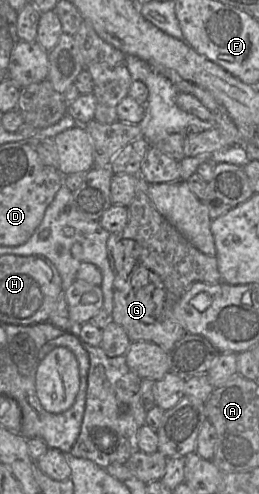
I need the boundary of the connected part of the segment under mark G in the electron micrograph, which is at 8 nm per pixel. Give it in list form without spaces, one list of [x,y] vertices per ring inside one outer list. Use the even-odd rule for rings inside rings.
[[[138,177],[135,196],[127,206],[127,224],[120,232],[111,233],[107,241],[108,258],[115,274],[111,317],[113,323],[120,325],[125,330],[131,342],[151,342],[169,352],[174,344],[186,334],[175,316],[175,306],[180,297],[194,283],[217,284],[222,280],[216,257],[200,252],[158,212],[148,196],[149,185],[144,179]],[[123,239],[133,240],[141,246],[141,254],[137,260],[138,265],[130,274],[126,273],[126,266],[124,265],[125,245],[121,242]]]

